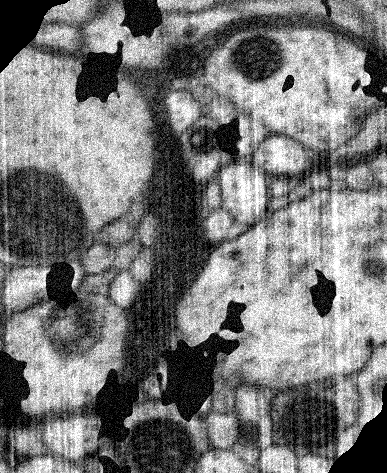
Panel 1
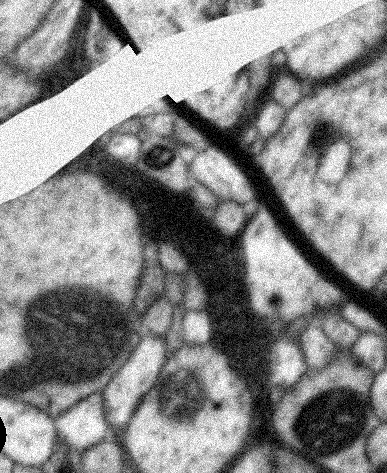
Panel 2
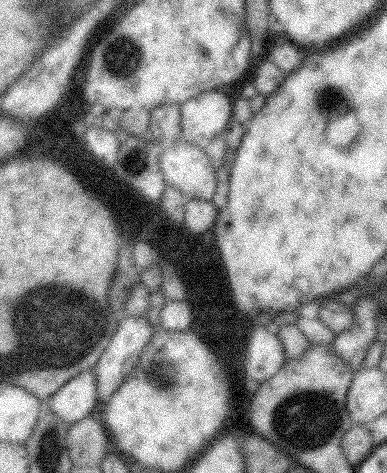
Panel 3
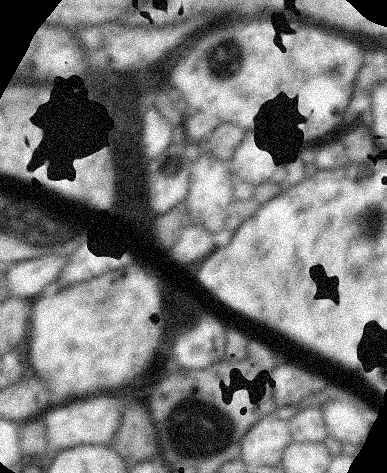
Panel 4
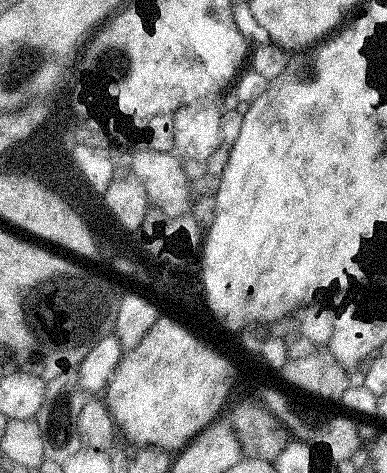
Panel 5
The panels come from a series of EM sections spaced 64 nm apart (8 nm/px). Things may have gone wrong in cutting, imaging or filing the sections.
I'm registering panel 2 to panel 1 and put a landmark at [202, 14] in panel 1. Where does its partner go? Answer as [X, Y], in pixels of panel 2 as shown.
[55, 21]

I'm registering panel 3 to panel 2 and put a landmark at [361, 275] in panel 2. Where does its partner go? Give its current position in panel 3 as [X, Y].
[373, 244]

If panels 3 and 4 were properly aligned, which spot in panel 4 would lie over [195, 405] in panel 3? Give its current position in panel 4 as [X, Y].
[115, 354]

